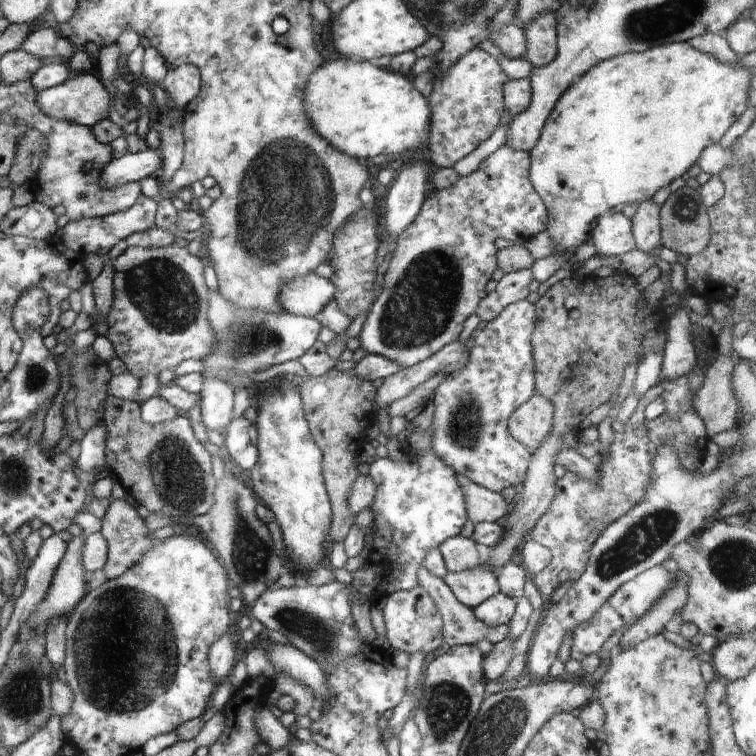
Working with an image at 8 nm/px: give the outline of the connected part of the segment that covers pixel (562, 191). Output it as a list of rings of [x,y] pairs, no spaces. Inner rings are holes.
[[[673,42],[664,46],[653,46],[644,52],[629,52],[606,59],[593,66],[586,74],[577,78],[570,88],[556,101],[554,110],[546,119],[541,138],[536,146],[530,150],[529,179],[538,192],[538,196],[544,200],[548,210],[548,226],[546,232],[556,242],[559,254],[572,257],[576,248],[591,238],[591,230],[595,221],[605,213],[621,209],[630,202],[644,202],[646,198],[652,198],[660,188],[668,186],[676,178],[680,178],[688,171],[692,164],[696,164],[702,151],[710,144],[719,143],[720,138],[736,120],[738,116],[749,108],[748,90],[753,72],[744,68],[741,64],[729,65],[720,62],[714,56],[700,52],[690,42]]]

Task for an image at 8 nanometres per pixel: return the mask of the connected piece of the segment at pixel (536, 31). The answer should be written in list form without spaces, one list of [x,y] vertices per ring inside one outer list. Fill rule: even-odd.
[[[546,12],[538,16],[526,30],[526,56],[525,59],[534,67],[550,64],[557,53],[557,24],[553,13]]]

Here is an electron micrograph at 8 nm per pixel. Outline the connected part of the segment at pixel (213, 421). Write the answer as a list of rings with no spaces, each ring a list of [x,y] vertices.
[[[205,378],[204,380],[205,388],[201,391],[198,402],[201,408],[199,419],[206,428],[224,434],[234,421],[234,391],[228,384],[220,382],[218,378]]]

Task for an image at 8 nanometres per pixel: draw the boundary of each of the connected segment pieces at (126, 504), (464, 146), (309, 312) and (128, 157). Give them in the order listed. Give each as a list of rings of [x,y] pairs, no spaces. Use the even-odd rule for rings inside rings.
[[[113,499],[106,512],[106,516],[101,520],[102,536],[107,542],[107,561],[102,569],[107,580],[120,578],[131,566],[134,566],[142,554],[146,550],[150,550],[153,545],[153,540],[148,538],[148,530],[145,526],[144,519],[139,515],[139,507],[135,505],[131,499]]]
[[[478,47],[448,70],[435,72],[433,89],[427,98],[431,108],[431,163],[440,168],[453,168],[456,162],[478,148],[494,132],[505,110],[503,86],[506,80],[507,75],[496,58]]]
[[[315,273],[288,280],[278,294],[284,312],[314,318],[334,298],[334,284]]]
[[[149,147],[144,151],[116,156],[102,170],[102,184],[106,188],[126,183],[148,181],[148,178],[162,166],[159,149]]]

